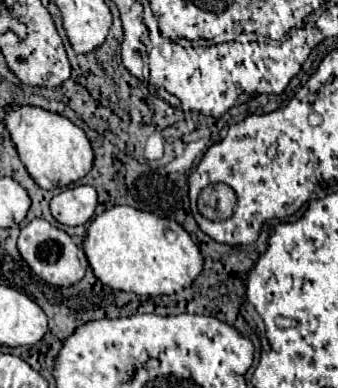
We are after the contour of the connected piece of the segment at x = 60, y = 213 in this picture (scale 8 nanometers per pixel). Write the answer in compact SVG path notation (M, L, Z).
M80 184L58 192L50 202L50 212L60 224L80 226L90 220L96 210L96 204L96 190L92 186Z

